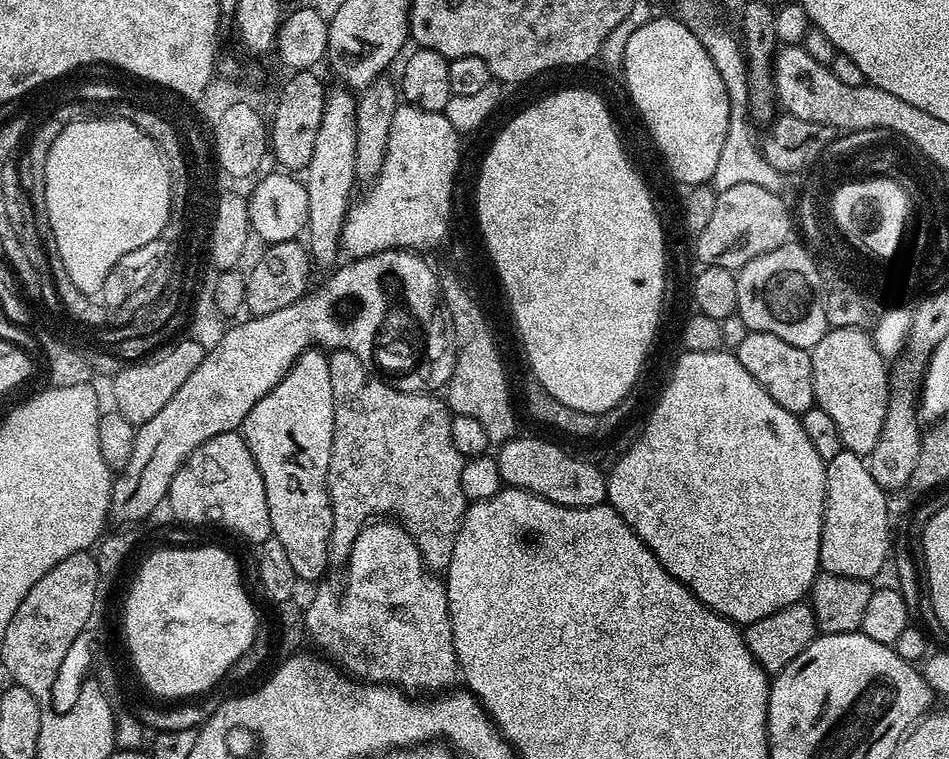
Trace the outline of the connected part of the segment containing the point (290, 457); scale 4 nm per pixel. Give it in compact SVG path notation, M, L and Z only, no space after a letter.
M313 346L303 352L292 363L282 382L271 388L266 398L250 410L242 425L242 435L262 474L272 536L286 549L297 581L319 581L319 576L330 568L328 551L332 533L332 503L328 497L328 467L334 442L334 390L330 390L328 357L319 347Z

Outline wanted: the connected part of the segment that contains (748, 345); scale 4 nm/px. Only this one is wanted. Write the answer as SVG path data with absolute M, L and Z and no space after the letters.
M750 332L746 339L734 350L738 362L755 380L788 412L802 414L814 406L814 386L812 385L812 353L807 348L790 346L790 342L782 342L778 334Z

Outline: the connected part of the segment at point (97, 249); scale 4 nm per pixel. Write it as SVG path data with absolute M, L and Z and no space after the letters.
M112 119L116 120L76 120L73 124L65 123L62 134L58 134L58 138L54 138L54 146L50 146L50 158L46 158L46 214L50 218L52 237L54 242L58 242L58 254L62 258L62 266L66 266L66 274L70 274L70 282L74 282L78 290L89 294L101 291L103 283L106 282L106 276L124 254L161 239L172 210L172 179L168 173L168 165L164 163L164 158L160 154L160 149L142 129L131 124L128 119Z

